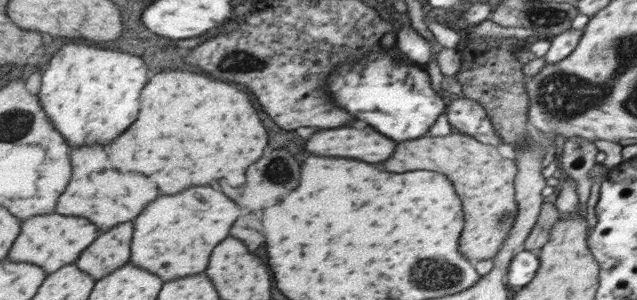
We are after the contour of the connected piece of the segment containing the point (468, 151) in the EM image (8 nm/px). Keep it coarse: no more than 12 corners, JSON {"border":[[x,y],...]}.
{"border":[[459,133],[399,143],[383,171],[447,175],[459,251],[494,260],[518,214],[516,160]]}

